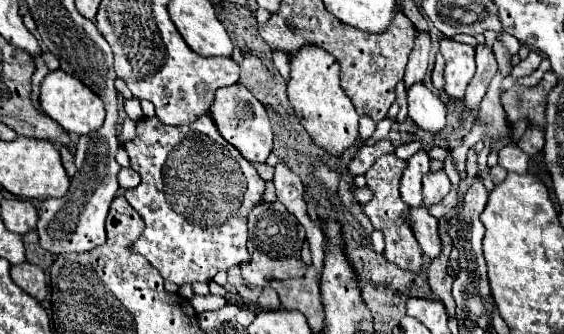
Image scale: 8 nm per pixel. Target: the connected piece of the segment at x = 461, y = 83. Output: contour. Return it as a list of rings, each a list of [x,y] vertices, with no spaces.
[[[443,38],[439,44],[445,58],[445,92],[461,100],[467,84],[475,76],[475,48],[451,38]]]

